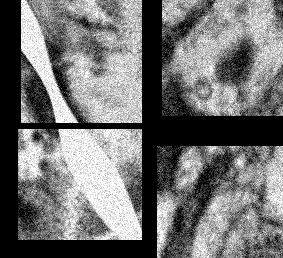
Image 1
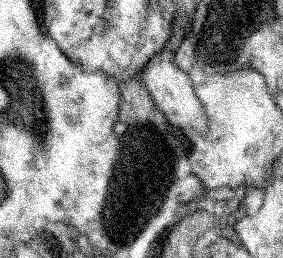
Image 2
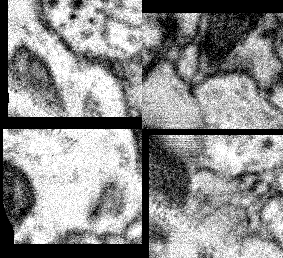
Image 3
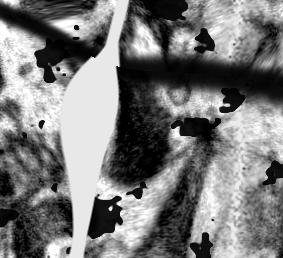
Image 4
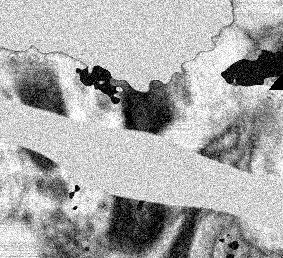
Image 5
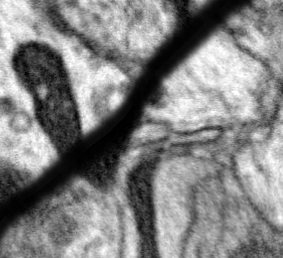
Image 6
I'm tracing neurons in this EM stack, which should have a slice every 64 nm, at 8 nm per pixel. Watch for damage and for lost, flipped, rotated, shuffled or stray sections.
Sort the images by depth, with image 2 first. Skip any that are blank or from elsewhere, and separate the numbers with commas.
2, 3, 6, 5, 4, 1

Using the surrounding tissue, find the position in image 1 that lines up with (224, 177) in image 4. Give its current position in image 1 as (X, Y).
(220, 215)

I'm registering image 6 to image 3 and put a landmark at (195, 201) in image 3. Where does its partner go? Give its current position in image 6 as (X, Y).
(140, 146)

